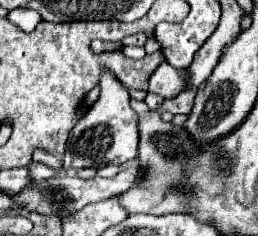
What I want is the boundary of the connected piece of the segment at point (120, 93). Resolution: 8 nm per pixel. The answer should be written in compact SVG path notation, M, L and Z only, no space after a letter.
M109 72L101 76L101 96L87 110L87 114L77 122L77 126L69 134L67 156L63 158L65 170L81 170L81 168L103 168L109 164L121 166L139 156L139 116L133 114L129 106L129 92L123 90L121 82L117 82Z

